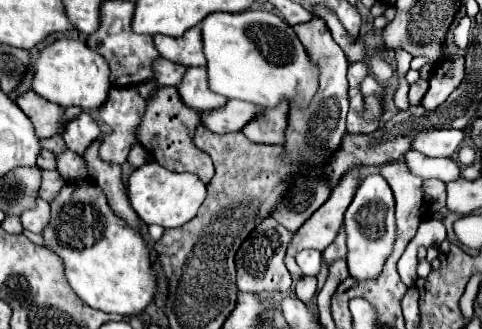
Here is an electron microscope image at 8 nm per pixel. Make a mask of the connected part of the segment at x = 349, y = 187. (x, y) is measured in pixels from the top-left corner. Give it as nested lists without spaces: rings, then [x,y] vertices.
[[[352,167],[348,173],[344,173],[344,177],[332,189],[328,201],[294,233],[286,251],[288,255],[296,255],[302,249],[324,251],[334,241],[338,229],[342,227],[344,213],[360,185],[360,171],[362,167]]]

